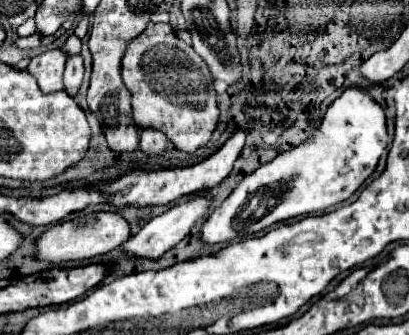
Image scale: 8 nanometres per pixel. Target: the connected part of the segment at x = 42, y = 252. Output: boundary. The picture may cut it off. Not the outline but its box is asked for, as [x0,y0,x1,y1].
[35,213,131,263]

